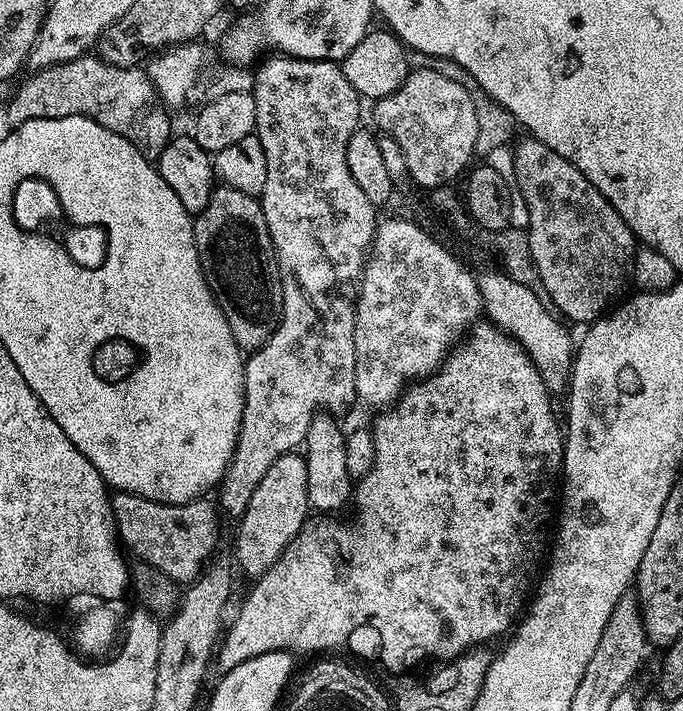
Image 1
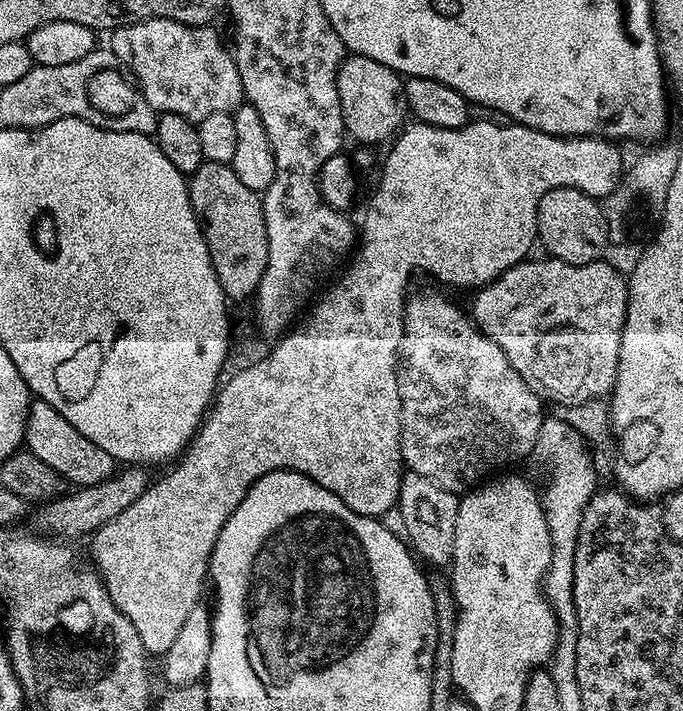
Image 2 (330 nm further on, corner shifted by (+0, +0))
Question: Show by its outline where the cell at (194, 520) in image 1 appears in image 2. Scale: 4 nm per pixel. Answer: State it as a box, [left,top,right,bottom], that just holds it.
[24,399,118,486]

